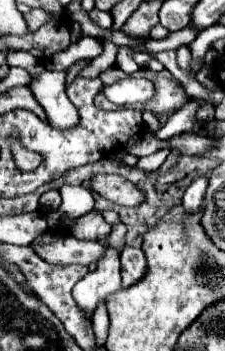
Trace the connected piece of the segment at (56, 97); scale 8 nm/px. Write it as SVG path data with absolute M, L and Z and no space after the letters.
M43 70L29 84L33 96L45 108L49 124L57 130L71 130L79 122L77 108L71 104L71 100L65 94L65 76L67 76L67 71Z

